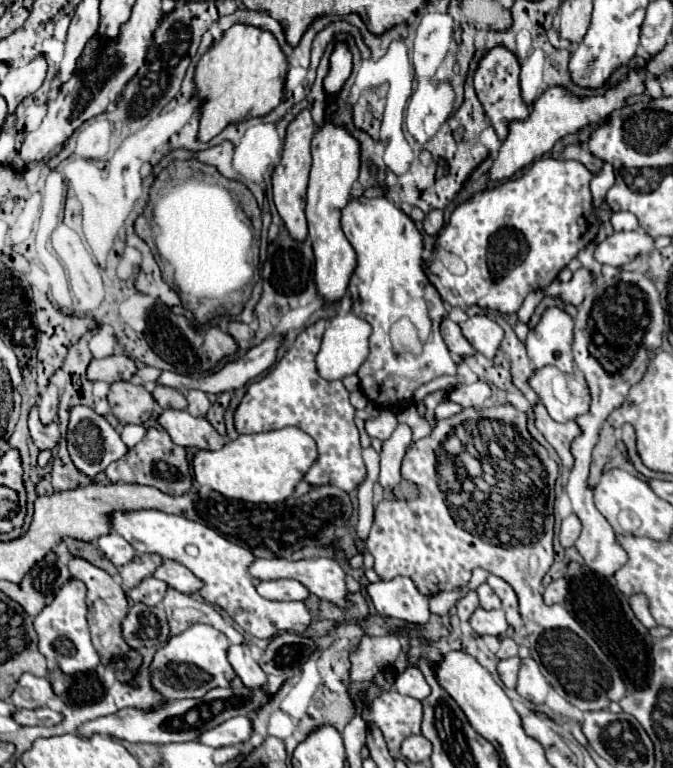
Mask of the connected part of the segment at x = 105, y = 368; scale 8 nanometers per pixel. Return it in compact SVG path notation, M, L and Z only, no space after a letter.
M120 354L120 356L108 356L108 358L100 358L100 360L92 360L88 366L88 380L102 380L102 382L118 382L118 380L130 380L136 372L134 362Z

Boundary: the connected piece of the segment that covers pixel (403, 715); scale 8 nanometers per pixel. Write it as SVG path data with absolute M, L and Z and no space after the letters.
M388 690L374 698L370 706L362 700L362 718L366 724L380 728L390 752L396 752L400 750L402 740L420 734L422 702L398 694L396 690Z

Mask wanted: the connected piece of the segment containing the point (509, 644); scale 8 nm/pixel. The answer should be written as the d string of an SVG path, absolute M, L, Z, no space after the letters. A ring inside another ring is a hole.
M504 638L502 644L500 644L500 650L496 652L496 656L498 656L500 660L512 658L512 656L516 656L516 654L518 654L518 644L516 644L512 638Z

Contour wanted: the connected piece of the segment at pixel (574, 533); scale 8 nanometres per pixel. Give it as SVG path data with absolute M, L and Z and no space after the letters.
M574 514L562 520L562 530L560 530L560 536L558 536L562 548L572 548L574 546L576 538L580 536L580 528L582 528L580 520Z

